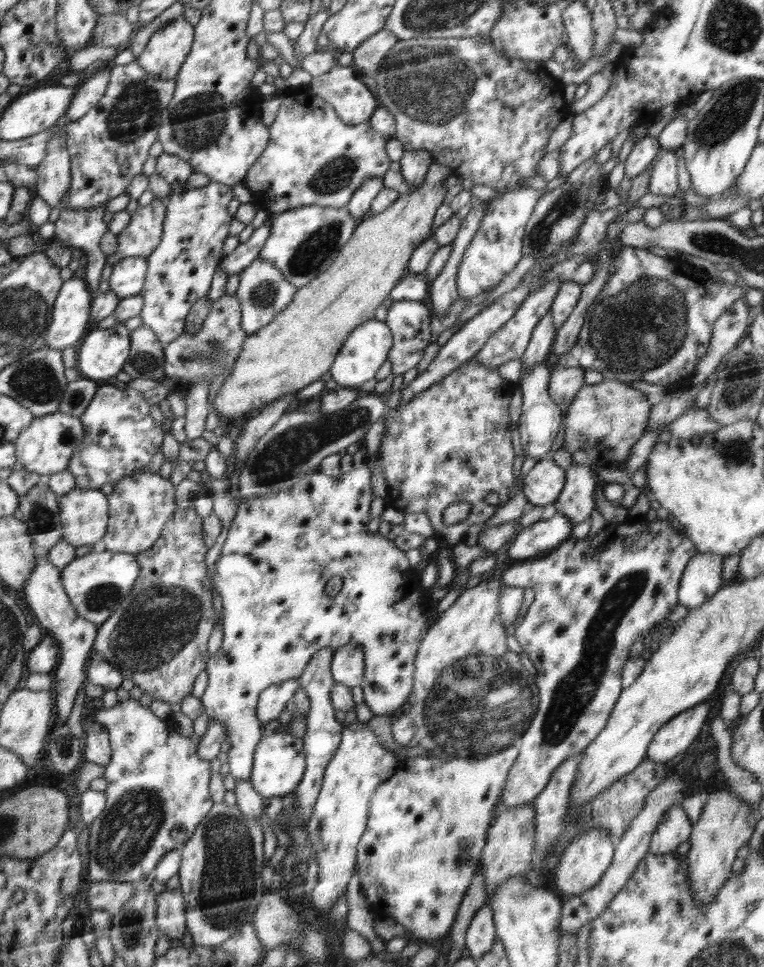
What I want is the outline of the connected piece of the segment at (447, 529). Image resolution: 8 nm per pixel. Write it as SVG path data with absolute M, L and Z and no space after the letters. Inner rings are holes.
M474 357L449 372L441 381L423 390L405 405L392 409L385 416L384 431L380 439L380 463L382 474L388 485L386 504L404 514L424 512L428 515L434 533L447 540L447 546L456 546L460 542L471 542L469 533L474 524L484 524L498 508L486 503L488 493L495 492L500 501L506 504L513 495L515 482L513 476L514 447L508 406L512 392L506 392L508 381L502 378L498 370L485 367ZM454 502L468 502L470 514L451 526L444 524L446 508Z

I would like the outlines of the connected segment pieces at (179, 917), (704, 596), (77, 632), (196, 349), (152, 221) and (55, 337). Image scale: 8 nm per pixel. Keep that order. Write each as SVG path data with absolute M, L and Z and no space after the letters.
M180 889L165 890L157 895L156 924L170 940L182 940L186 932L185 900Z
M697 552L686 565L678 587L677 600L688 609L710 600L720 588L725 557L710 552Z
M37 556L37 565L25 583L24 594L26 594L26 600L28 600L34 616L40 622L39 626L44 629L45 634L53 636L57 640L61 650L59 662L51 673L54 680L52 691L57 698L57 725L66 724L68 716L72 712L76 694L83 682L87 681L84 664L86 664L88 653L93 648L98 626L78 616L74 607L70 605L70 599L62 585L61 572L49 561L48 557Z
M224 295L212 303L208 316L202 326L194 333L182 331L172 342L165 345L165 376L178 381L194 378L212 378L215 386L224 380L233 369L242 352L247 334L241 327L241 306L235 295Z
M154 197L150 204L133 211L128 226L117 235L116 253L106 257L106 263L113 266L124 258L150 256L163 235L166 205L167 198Z
M80 274L66 280L61 286L42 346L64 350L80 342L91 317L90 304L93 304L93 296L90 296L88 289L80 280Z

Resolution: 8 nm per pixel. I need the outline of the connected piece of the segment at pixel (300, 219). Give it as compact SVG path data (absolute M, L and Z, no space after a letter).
M308 205L277 212L271 216L270 232L258 258L272 263L290 284L299 289L334 262L356 227L345 207Z

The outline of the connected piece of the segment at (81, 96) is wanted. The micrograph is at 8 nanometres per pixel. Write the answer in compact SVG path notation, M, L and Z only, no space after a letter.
M109 65L83 79L75 90L74 100L66 112L69 122L79 120L87 114L102 98L110 78Z

